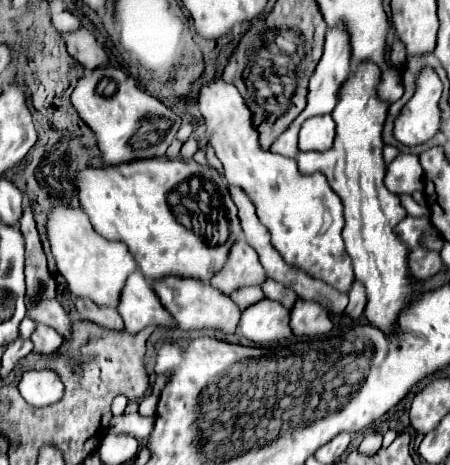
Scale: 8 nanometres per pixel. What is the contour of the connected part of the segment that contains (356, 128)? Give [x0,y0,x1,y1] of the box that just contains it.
[296,64,418,332]

